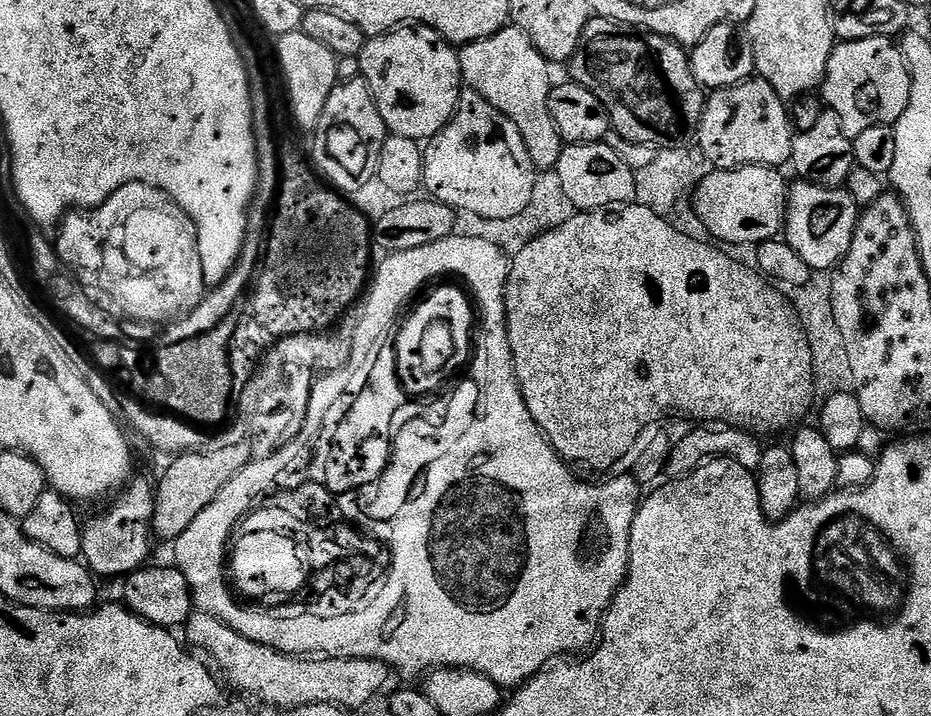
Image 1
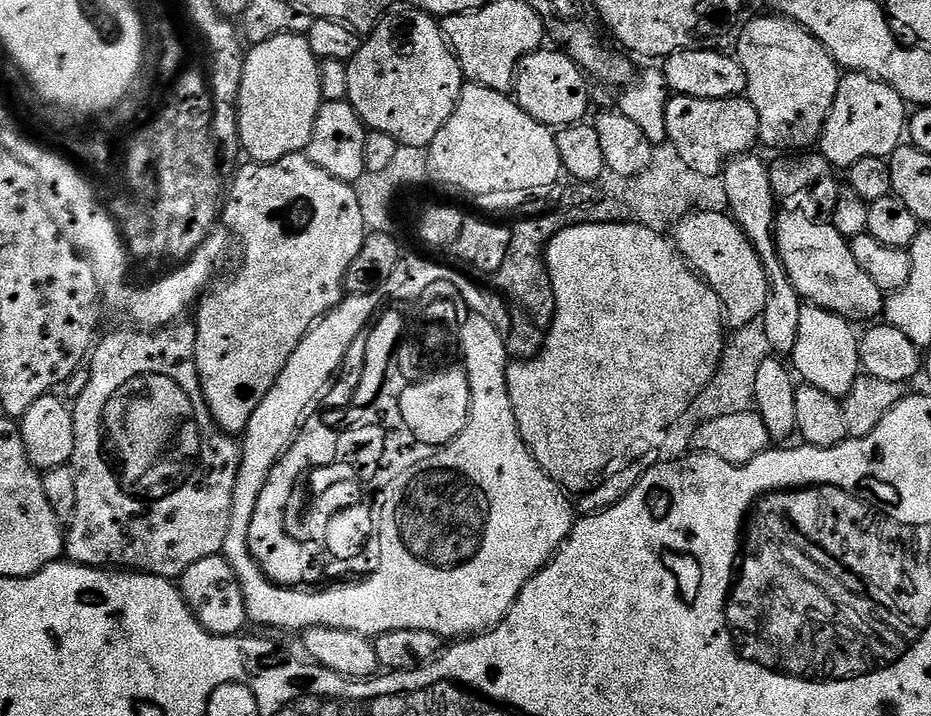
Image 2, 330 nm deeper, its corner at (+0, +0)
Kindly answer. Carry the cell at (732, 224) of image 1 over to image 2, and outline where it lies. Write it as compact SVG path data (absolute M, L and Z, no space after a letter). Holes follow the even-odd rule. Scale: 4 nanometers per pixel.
M784 210L776 217L775 234L780 261L801 301L830 310L849 322L875 321L883 313L885 293L874 286L874 278L858 266L849 237L843 236L832 223L811 220L795 210Z

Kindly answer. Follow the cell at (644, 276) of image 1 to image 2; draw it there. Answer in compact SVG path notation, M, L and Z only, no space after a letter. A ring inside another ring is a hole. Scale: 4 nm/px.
M639 222L582 224L563 229L548 244L546 257L556 299L556 316L547 329L541 351L531 360L509 363L508 389L520 436L532 452L532 457L541 464L544 473L551 480L556 481L569 493L587 492L617 463L615 460L631 444L636 444L639 440L648 440L651 436L659 437L670 425L678 422L680 415L686 414L686 406L690 406L690 402L694 402L694 398L698 398L698 394L702 394L705 386L716 377L720 361L724 358L726 317L724 309L720 307L718 294L693 271L688 261L680 255L675 243L669 237L667 240L664 234L663 231L649 228L648 225Z

